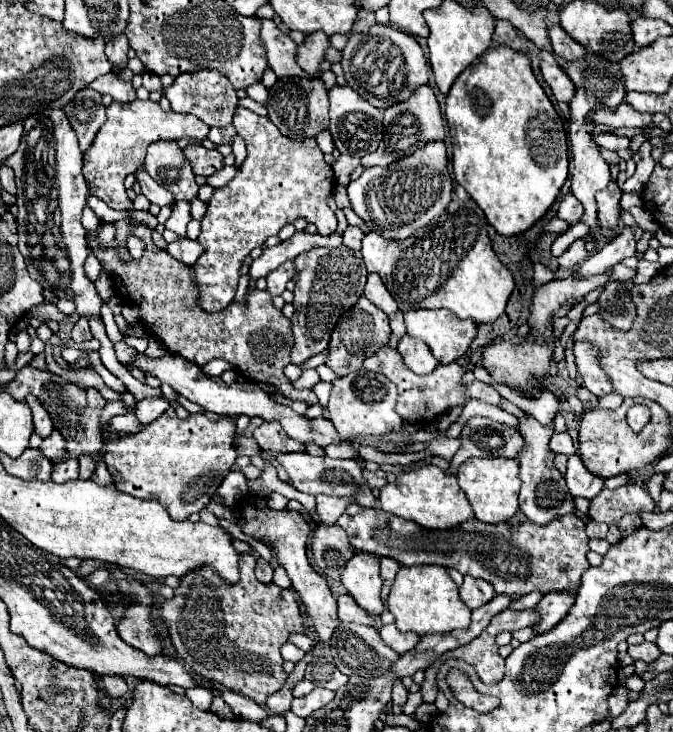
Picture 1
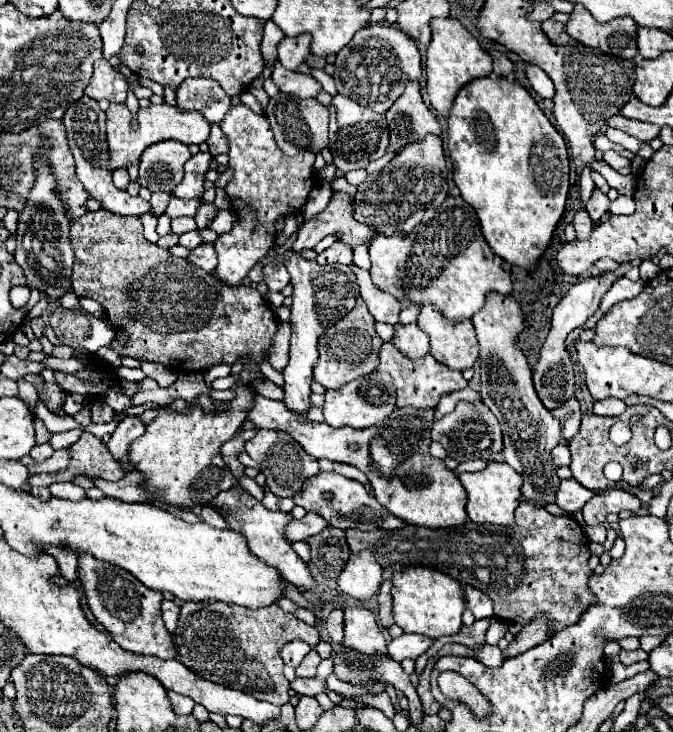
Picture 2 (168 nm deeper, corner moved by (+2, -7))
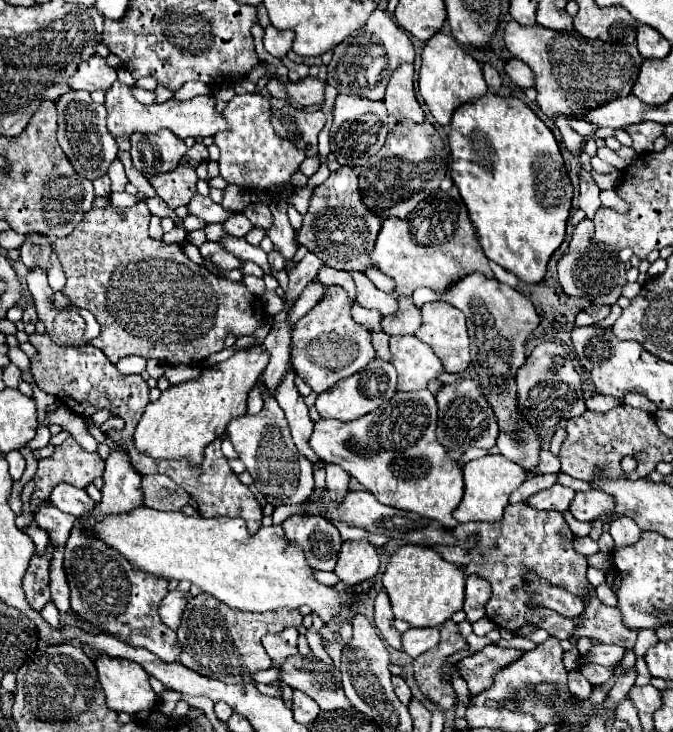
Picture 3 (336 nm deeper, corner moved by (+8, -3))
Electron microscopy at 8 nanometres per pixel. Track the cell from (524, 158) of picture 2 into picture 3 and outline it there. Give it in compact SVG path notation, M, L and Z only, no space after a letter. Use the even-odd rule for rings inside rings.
M487 93L483 99L461 105L451 119L451 179L467 205L475 235L489 261L511 271L525 283L539 283L547 263L565 239L573 187L551 129L519 99Z

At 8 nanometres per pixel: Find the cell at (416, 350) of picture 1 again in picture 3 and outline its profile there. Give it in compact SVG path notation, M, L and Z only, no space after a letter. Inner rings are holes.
M399 297L397 303L397 313L381 319L381 329L387 335L413 335L421 325L419 309L413 305L411 297Z

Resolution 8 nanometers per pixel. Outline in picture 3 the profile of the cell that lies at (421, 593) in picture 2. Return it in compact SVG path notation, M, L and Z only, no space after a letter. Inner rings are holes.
M399 545L383 573L383 587L391 599L395 619L403 619L413 627L437 627L463 609L465 579L463 569L445 561L435 549L421 545Z

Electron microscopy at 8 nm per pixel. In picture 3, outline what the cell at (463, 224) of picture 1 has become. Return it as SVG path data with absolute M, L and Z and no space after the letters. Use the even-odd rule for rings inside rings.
M455 185L449 191L435 189L407 219L387 217L383 221L371 259L379 271L397 281L395 293L399 297L411 295L417 287L431 287L441 293L451 283L473 271L479 271L485 277L493 277L489 259L485 257L475 237L467 207Z

